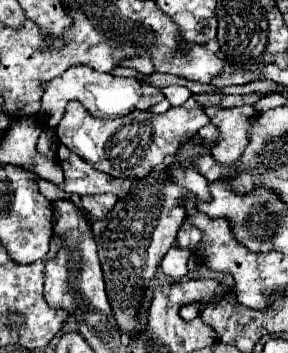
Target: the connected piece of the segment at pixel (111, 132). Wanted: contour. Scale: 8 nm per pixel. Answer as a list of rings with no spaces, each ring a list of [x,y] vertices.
[[[188,99],[180,107],[170,107],[166,113],[160,115],[154,115],[150,111],[132,111],[112,121],[96,119],[88,115],[88,111],[84,111],[78,101],[72,101],[66,105],[56,133],[62,145],[66,145],[98,171],[108,173],[116,179],[144,179],[166,159],[166,155],[174,155],[180,143],[184,143],[190,135],[198,133],[198,129],[208,123],[210,119],[204,115],[202,107],[194,99]]]

